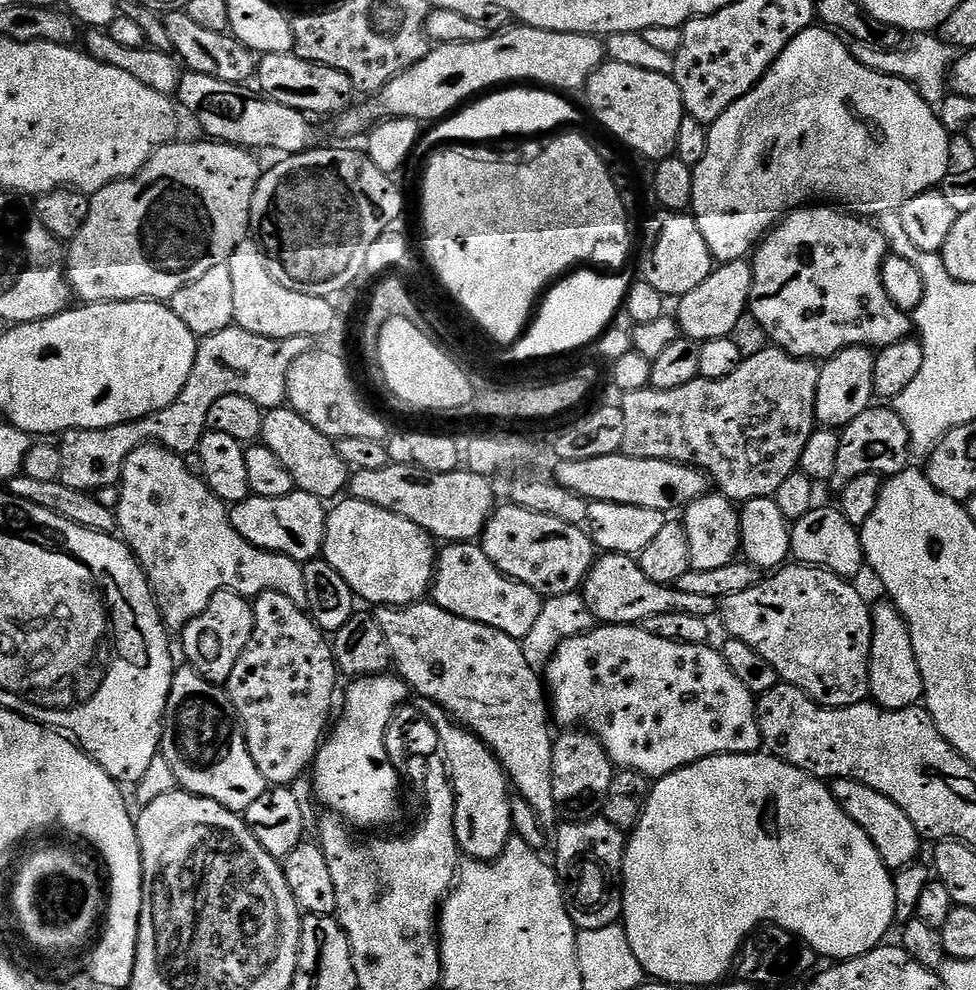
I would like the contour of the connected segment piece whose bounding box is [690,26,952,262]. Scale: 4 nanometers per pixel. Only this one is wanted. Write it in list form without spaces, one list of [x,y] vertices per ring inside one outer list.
[[[813,26],[802,30],[798,38],[790,41],[786,50],[778,54],[770,71],[741,100],[734,102],[734,106],[730,106],[730,110],[726,110],[722,118],[715,120],[708,128],[708,149],[702,162],[694,165],[692,173],[694,194],[690,212],[696,217],[698,230],[702,230],[702,238],[706,238],[706,244],[710,246],[713,261],[743,260],[788,213],[801,205],[831,202],[833,205],[843,206],[849,213],[859,214],[864,218],[879,218],[887,212],[899,212],[903,204],[910,202],[910,198],[918,194],[939,189],[940,183],[948,177],[948,163],[952,160],[952,144],[948,141],[948,136],[949,129],[945,128],[937,109],[926,103],[913,84],[908,84],[897,76],[887,76],[873,68],[862,66],[862,62],[854,58],[851,47],[837,33],[823,26]]]

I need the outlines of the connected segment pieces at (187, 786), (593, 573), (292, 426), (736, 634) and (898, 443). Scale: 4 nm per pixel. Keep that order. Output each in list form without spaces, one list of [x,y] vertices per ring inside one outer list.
[[[190,666],[183,667],[184,668],[177,667],[172,674],[172,689],[168,695],[168,705],[164,711],[164,735],[160,738],[160,752],[166,758],[166,762],[170,762],[170,770],[174,770],[176,783],[183,791],[189,792],[191,796],[201,796],[207,800],[213,800],[221,804],[223,808],[229,808],[232,812],[243,814],[255,800],[262,798],[262,794],[266,790],[266,781],[262,778],[258,766],[254,764],[254,758],[250,754],[248,743],[244,737],[244,723],[240,721],[240,716],[234,710],[227,691],[225,691],[221,685],[211,684],[205,676],[198,674]]]
[[[613,552],[601,555],[593,564],[588,577],[584,579],[582,595],[594,620],[601,625],[640,626],[654,614],[694,614],[712,618],[718,612],[718,601],[714,598],[705,598],[702,594],[686,594],[679,586],[650,582],[650,578],[642,574],[639,563],[633,557]]]
[[[287,406],[267,409],[260,440],[267,448],[274,450],[274,454],[278,454],[286,470],[290,470],[290,478],[294,478],[299,491],[332,502],[341,495],[340,491],[343,493],[347,489],[350,469],[346,462],[342,462],[332,437],[314,430],[314,426],[310,426],[310,422],[306,422],[306,418],[302,418],[294,409]]]
[[[784,566],[769,578],[761,579],[759,584],[755,584],[750,590],[742,590],[742,594],[725,596],[722,600],[722,616],[724,612],[724,628],[727,635],[734,640],[746,642],[746,646],[754,646],[774,670],[778,670],[781,681],[785,684],[793,684],[798,690],[802,690],[811,700],[817,704],[822,704],[826,708],[845,708],[855,704],[865,703],[869,699],[868,691],[868,659],[872,656],[872,608],[864,601],[864,596],[855,588],[855,583],[849,582],[843,576],[836,576],[824,568],[809,568],[807,566]]]
[[[879,406],[867,408],[840,432],[835,479],[840,480],[841,485],[846,485],[867,472],[887,478],[896,476],[909,467],[912,443],[906,422],[902,422],[902,418],[891,407],[880,407],[884,408]]]

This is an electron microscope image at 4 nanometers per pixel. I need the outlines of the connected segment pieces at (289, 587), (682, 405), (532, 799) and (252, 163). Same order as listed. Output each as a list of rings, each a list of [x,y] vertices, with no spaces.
[[[146,443],[138,446],[126,458],[124,469],[120,475],[119,488],[121,490],[121,504],[115,510],[116,522],[118,525],[119,535],[122,537],[128,549],[132,551],[136,561],[144,570],[144,577],[148,579],[148,584],[152,588],[152,594],[156,598],[156,607],[160,610],[160,616],[164,619],[164,626],[169,633],[180,634],[183,633],[184,628],[195,616],[202,614],[202,610],[206,610],[206,606],[210,602],[210,598],[214,594],[222,591],[238,592],[245,598],[255,598],[261,592],[281,592],[286,594],[286,598],[290,598],[290,602],[294,602],[294,606],[302,609],[307,609],[306,602],[306,578],[304,577],[304,570],[301,561],[290,558],[289,556],[279,556],[277,552],[267,552],[258,546],[254,546],[250,542],[246,542],[246,538],[242,538],[242,534],[238,534],[238,530],[234,530],[232,525],[232,518],[230,515],[229,505],[222,503],[211,490],[203,479],[195,477],[186,470],[184,465],[183,455],[174,453],[168,448],[163,448],[160,444]]]
[[[770,346],[762,350],[762,354],[754,354],[743,360],[724,380],[695,380],[686,382],[686,386],[678,386],[675,390],[658,390],[654,387],[646,387],[642,390],[623,393],[623,407],[630,410],[630,419],[624,426],[624,437],[622,438],[623,455],[630,458],[650,458],[651,460],[661,460],[662,462],[674,462],[675,464],[691,464],[694,468],[699,468],[713,485],[716,484],[719,491],[727,500],[733,502],[747,502],[754,498],[775,497],[778,486],[790,478],[800,467],[802,450],[806,450],[806,442],[810,442],[810,434],[816,431],[816,395],[818,394],[818,378],[820,377],[820,364],[815,360],[804,360],[801,356],[792,356],[785,352],[783,348]]]
[[[431,602],[419,604],[408,604],[405,608],[394,608],[391,606],[380,606],[374,612],[378,626],[382,626],[382,634],[386,634],[386,642],[390,646],[390,654],[395,671],[401,680],[408,685],[413,693],[417,692],[420,700],[428,700],[431,704],[438,705],[444,709],[457,724],[475,734],[483,744],[488,745],[490,751],[498,757],[500,765],[504,767],[505,775],[514,789],[515,795],[522,797],[530,806],[534,806],[534,814],[538,814],[538,822],[545,830],[552,830],[557,827],[558,813],[554,802],[554,729],[553,721],[550,719],[550,700],[546,695],[546,684],[541,673],[535,672],[530,663],[526,662],[523,654],[521,641],[510,638],[510,634],[502,634],[502,630],[494,630],[490,626],[482,626],[482,622],[470,622],[466,618],[458,618],[438,605]]]
[[[199,138],[193,144],[176,144],[169,142],[159,148],[142,170],[135,176],[126,180],[116,180],[113,184],[107,184],[102,190],[98,190],[88,201],[88,213],[82,230],[74,237],[66,248],[66,271],[68,284],[72,288],[72,295],[77,301],[84,304],[110,304],[113,300],[154,300],[157,302],[171,301],[182,286],[190,286],[190,282],[198,282],[202,274],[214,270],[214,266],[222,266],[228,263],[230,254],[234,254],[236,247],[249,235],[248,224],[253,223],[252,199],[254,190],[258,186],[262,175],[262,167],[255,160],[253,153],[247,148],[237,148],[235,144],[213,142],[208,138]]]

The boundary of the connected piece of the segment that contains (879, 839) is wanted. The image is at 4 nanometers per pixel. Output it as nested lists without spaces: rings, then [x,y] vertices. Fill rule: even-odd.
[[[834,780],[830,787],[838,806],[842,806],[842,810],[846,810],[846,814],[850,814],[850,818],[854,818],[854,822],[858,822],[862,830],[866,830],[870,842],[874,842],[882,862],[889,870],[899,870],[917,863],[919,856],[916,855],[920,852],[922,838],[914,822],[910,822],[910,818],[906,818],[903,810],[890,802],[890,798],[878,794],[870,786],[857,780]]]

